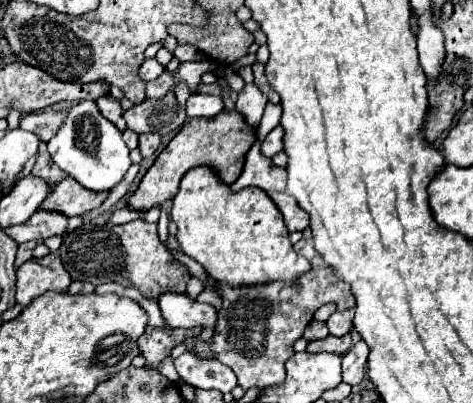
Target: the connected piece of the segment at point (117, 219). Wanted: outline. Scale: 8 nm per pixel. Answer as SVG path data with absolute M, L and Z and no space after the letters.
M125 207L122 209L115 210L109 219L109 224L113 225L121 225L131 220L141 218L142 212L137 212L135 210L130 210Z

